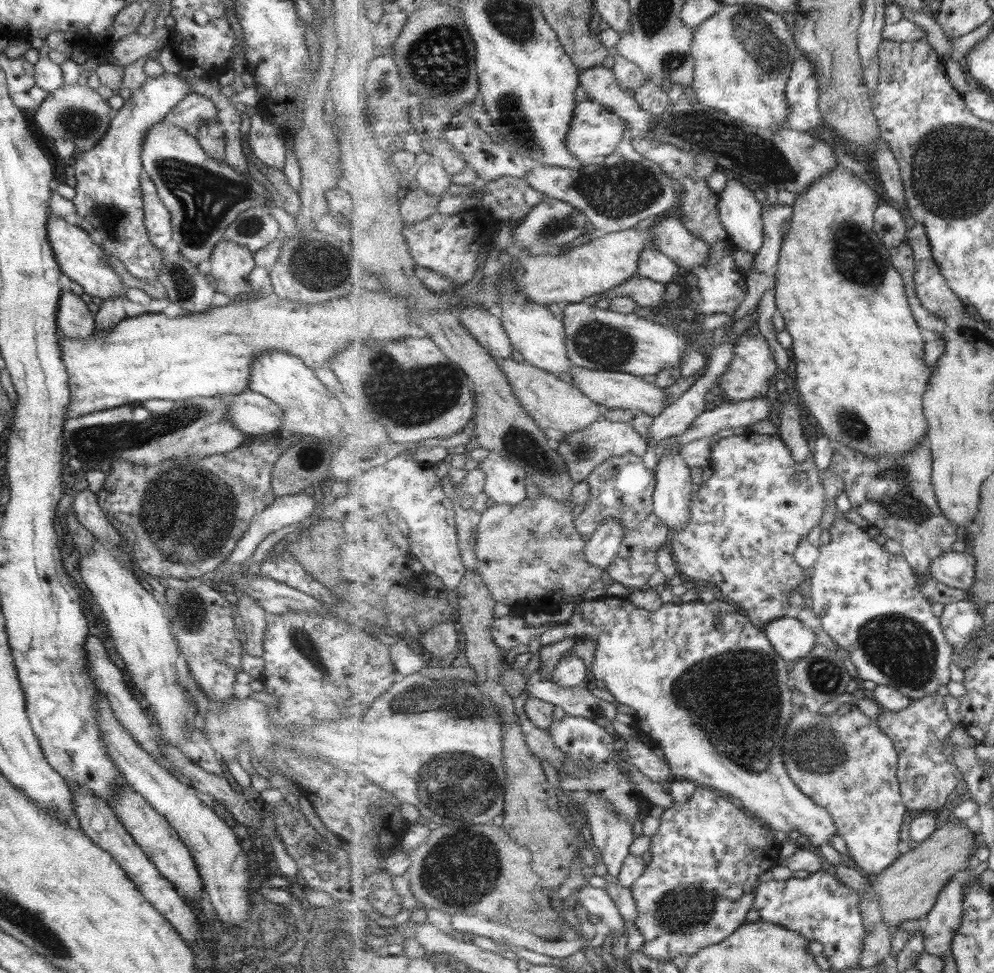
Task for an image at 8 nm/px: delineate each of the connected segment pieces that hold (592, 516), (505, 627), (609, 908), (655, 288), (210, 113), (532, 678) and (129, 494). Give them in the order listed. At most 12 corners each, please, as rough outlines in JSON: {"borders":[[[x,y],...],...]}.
{"borders":[[[610,457],[575,510],[589,537],[619,519],[623,546],[606,580],[647,589],[672,534],[654,511],[657,475]],[[510,613],[494,617],[491,634],[505,651],[550,628],[528,626]],[[583,885],[582,907],[624,936],[625,918],[605,888]],[[634,274],[605,294],[589,296],[593,305],[602,298],[631,297],[639,307],[661,304],[665,283]],[[189,92],[163,119],[194,134],[217,120],[209,98]],[[533,671],[529,696],[610,729],[617,705],[591,694],[590,684],[564,687]],[[281,438],[115,461],[96,494],[154,578],[218,570]]]}

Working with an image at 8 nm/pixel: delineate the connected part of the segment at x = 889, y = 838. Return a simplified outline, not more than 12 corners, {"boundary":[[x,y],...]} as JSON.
{"boundary":[[801,707],[789,776],[870,877],[902,855],[898,748],[858,707]]}

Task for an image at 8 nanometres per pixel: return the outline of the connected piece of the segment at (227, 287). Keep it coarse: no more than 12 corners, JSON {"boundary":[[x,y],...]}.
{"boundary":[[221,239],[208,258],[216,290],[250,292],[253,253]]}

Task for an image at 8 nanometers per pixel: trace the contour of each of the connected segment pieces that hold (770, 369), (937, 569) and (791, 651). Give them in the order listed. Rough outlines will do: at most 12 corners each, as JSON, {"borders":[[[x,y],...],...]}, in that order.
{"borders":[[[759,330],[742,334],[718,380],[731,401],[766,396],[779,378]],[[971,550],[933,560],[930,575],[953,588],[970,590],[977,559]],[[791,615],[765,631],[779,656],[791,663],[817,644],[813,630]]]}

